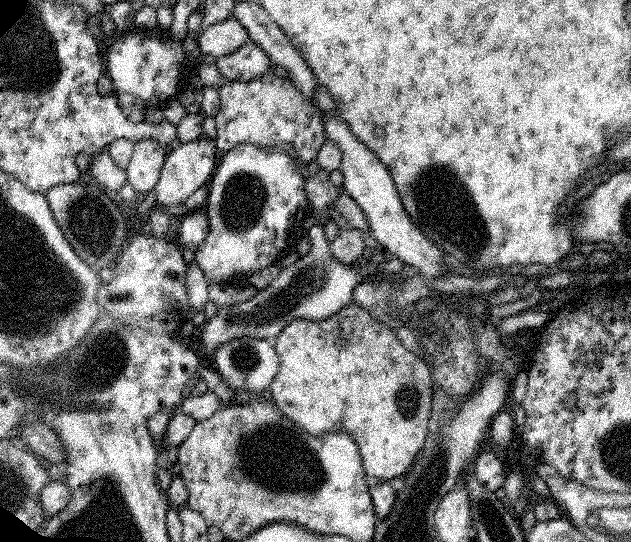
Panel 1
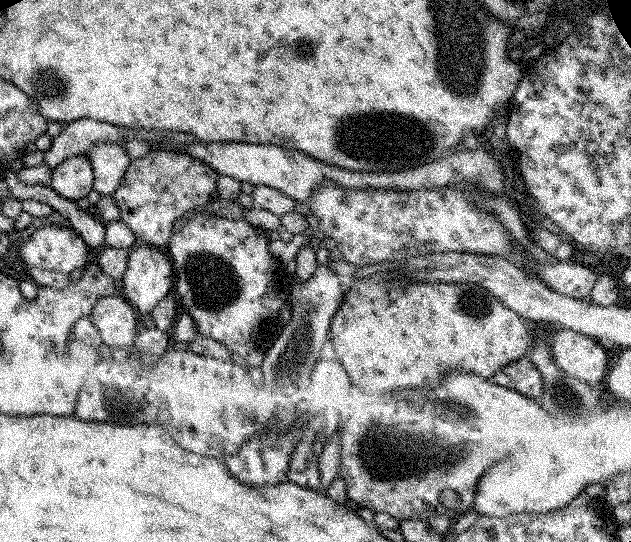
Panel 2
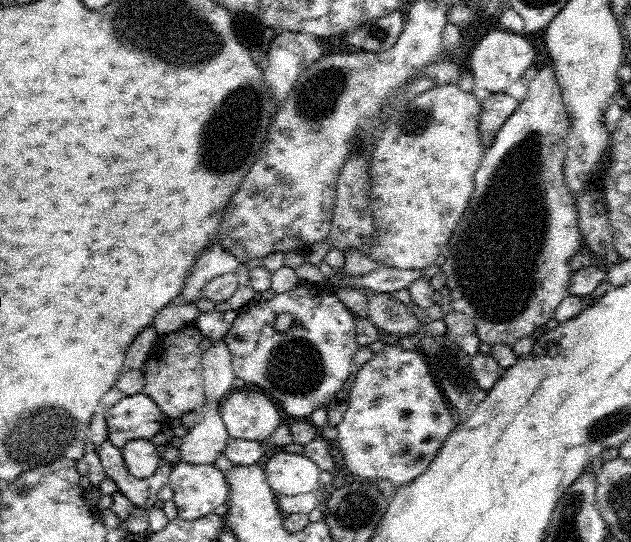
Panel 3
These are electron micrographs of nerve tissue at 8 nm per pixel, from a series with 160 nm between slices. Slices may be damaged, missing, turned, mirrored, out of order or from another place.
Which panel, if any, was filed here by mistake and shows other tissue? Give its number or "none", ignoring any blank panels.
none

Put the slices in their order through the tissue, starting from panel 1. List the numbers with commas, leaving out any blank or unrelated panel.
1, 2, 3

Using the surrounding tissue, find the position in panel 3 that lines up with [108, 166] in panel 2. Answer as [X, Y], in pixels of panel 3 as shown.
[143, 416]

